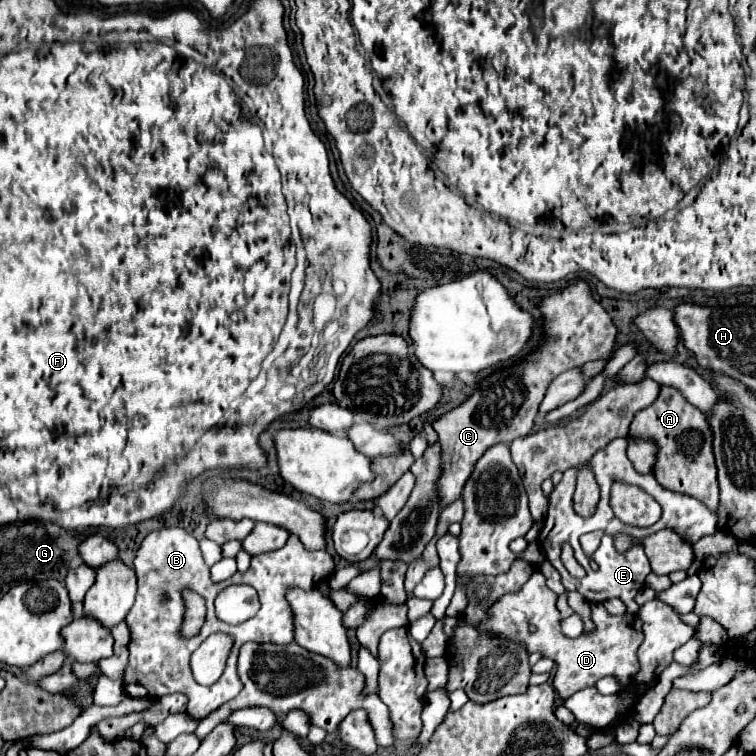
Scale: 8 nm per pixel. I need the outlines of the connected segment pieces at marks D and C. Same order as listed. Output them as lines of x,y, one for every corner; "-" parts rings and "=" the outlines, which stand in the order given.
534,571
528,579
528,583
516,593
516,595
504,595
490,607
490,619
480,623
480,629
490,629
494,635
502,635
506,639
520,639
520,643
526,645
528,653
540,651
544,657
550,657
556,661
556,691
562,699
568,699
580,689
596,685
600,677
614,677
620,687
630,687
636,683
638,677
638,647
644,641
642,621
638,615
610,615
602,605
592,605
592,621
596,623
596,631
590,635
580,635
578,639
568,639
560,631
560,611
556,609
558,595
546,587
546,577
540,571
=
576,281
574,285
568,285
566,289
542,299
538,309
544,319
544,339
510,367
500,367
494,373
482,377
466,401
432,423
446,451
444,475
440,477
444,505
460,497
476,459
480,459
480,455
484,455
490,445
510,443
512,439
524,437
532,431
538,405
544,399
550,379
564,371
582,367
588,361
610,359
616,349
618,329
614,327
606,309
592,297
586,281

